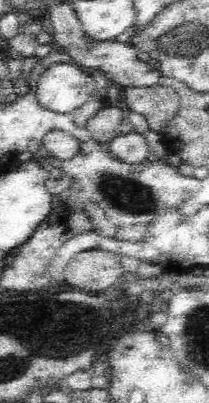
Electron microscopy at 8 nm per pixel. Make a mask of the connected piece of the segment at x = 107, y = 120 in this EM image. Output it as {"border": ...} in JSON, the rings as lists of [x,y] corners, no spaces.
{"border":[[[116,101],[110,107],[100,108],[90,119],[88,119],[87,130],[91,133],[95,144],[108,143],[119,136],[118,126],[126,117],[124,107]]]}

